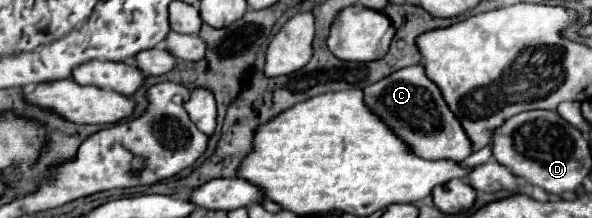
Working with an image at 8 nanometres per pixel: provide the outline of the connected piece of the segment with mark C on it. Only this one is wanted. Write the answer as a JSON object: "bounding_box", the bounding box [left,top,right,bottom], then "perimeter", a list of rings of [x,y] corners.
{"bounding_box":[363,64,473,162],"perimeter":[[[421,64],[397,70],[391,76],[367,86],[363,92],[367,106],[377,116],[381,116],[395,130],[395,134],[403,138],[423,158],[451,158],[461,162],[473,152],[469,136],[461,128],[455,114],[449,110],[439,86],[427,78]]]}

